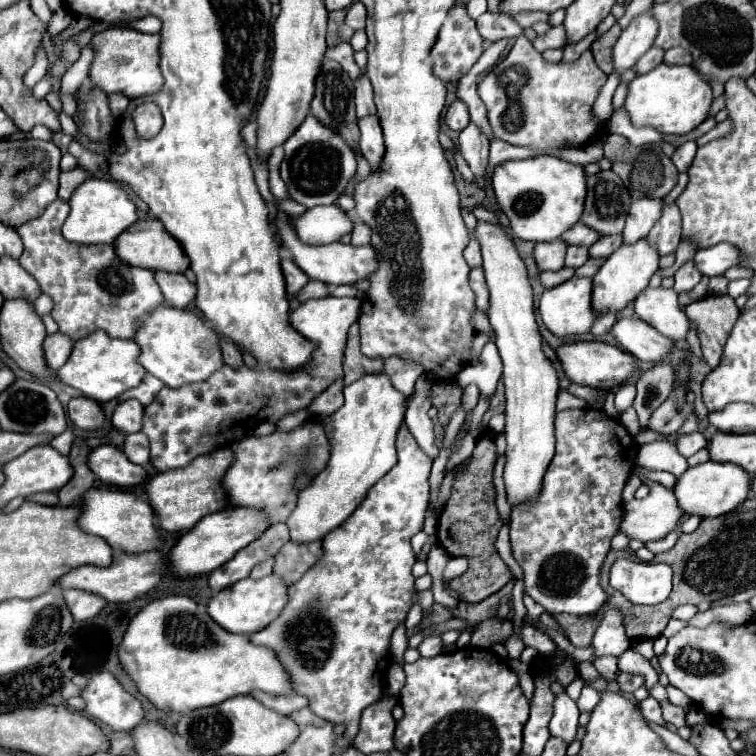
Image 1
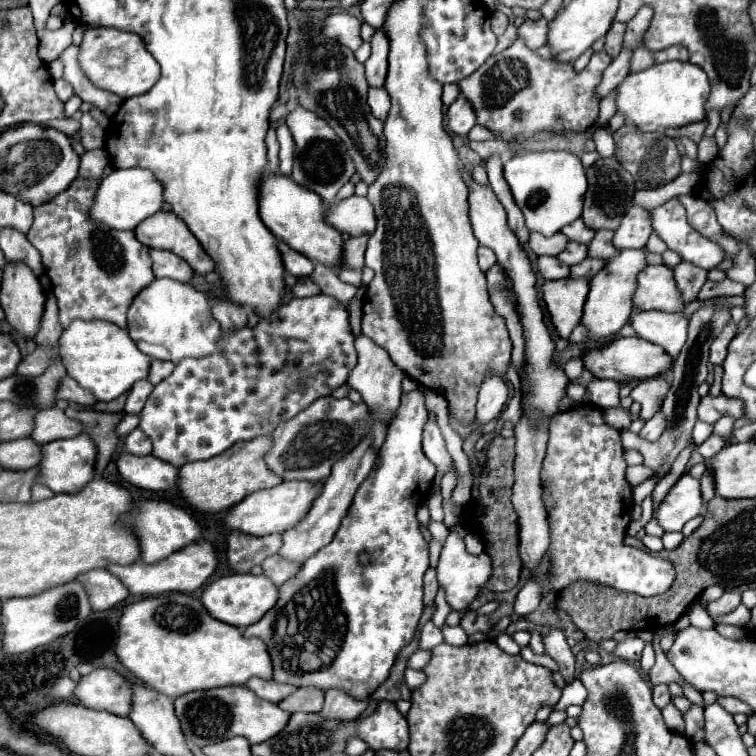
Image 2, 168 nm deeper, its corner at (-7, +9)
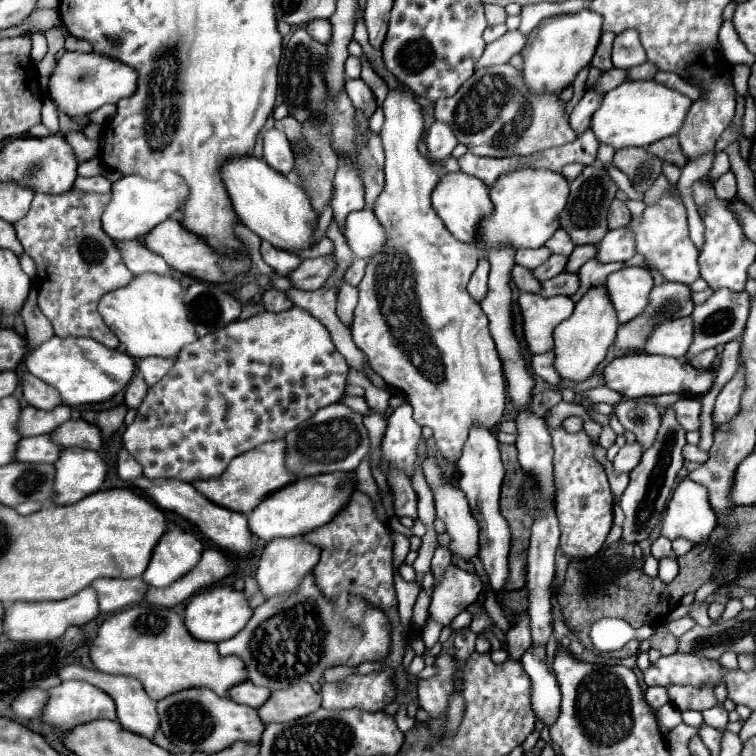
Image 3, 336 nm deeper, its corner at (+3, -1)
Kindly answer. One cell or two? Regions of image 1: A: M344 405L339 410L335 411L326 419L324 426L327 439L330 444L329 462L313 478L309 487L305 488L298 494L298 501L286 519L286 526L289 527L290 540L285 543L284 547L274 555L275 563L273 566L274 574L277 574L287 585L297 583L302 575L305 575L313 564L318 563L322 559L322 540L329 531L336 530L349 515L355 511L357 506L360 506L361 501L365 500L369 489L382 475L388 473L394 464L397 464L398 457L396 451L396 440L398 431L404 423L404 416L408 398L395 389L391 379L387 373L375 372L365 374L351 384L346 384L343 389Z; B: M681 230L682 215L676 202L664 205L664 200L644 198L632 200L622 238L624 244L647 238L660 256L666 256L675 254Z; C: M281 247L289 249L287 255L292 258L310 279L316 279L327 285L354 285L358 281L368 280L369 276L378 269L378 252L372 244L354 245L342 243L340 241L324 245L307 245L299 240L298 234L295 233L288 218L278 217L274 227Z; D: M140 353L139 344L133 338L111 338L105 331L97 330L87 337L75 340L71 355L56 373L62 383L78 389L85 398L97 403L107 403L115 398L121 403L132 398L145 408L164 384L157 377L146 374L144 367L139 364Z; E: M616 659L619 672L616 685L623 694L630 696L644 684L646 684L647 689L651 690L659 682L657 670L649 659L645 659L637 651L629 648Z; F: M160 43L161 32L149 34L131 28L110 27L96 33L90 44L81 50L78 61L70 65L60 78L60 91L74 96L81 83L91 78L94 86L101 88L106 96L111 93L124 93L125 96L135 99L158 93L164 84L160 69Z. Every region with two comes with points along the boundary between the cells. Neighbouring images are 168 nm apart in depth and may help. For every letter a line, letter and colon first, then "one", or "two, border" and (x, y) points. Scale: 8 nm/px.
A: two, border (290, 540), (292, 539), (296, 542), (321, 540)
B: two, border (666, 205), (656, 221), (646, 237)
C: one
D: two, border (146, 374), (135, 387), (128, 388), (115, 397)
E: two, border (619, 673), (639, 674), (643, 678), (644, 683)
F: two, border (91, 43), (95, 53), (88, 69), (89, 77)

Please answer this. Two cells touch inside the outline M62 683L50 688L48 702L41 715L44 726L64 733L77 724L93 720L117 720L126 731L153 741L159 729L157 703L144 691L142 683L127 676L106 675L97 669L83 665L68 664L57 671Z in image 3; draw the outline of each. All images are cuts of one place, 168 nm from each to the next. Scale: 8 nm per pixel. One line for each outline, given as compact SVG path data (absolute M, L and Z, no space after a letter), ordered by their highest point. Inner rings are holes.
M79 663L64 665L57 671L57 674L62 681L81 680L106 692L116 704L117 722L126 731L151 741L154 740L156 732L159 729L157 703L155 700L151 700L150 696L147 696L142 683L139 683L138 680L128 678L127 676L106 675L105 672L98 671L95 668L84 667L83 665L79 665Z
M81 680L62 681L61 684L47 691L49 692L49 698L44 712L41 715L40 722L44 726L53 727L61 735L64 731L71 730L77 724L99 719L117 720L114 700L106 692L103 692L103 690L96 688L92 684Z

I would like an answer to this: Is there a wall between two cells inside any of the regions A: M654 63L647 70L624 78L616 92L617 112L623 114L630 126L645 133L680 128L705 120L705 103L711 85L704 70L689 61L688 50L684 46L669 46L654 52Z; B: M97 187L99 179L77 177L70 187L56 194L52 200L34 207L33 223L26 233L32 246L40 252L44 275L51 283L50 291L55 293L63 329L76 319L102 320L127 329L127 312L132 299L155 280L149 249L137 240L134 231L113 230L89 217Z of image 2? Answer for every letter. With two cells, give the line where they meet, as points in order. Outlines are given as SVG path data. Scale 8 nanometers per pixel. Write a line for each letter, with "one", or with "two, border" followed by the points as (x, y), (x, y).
A: two, border (688, 61), (674, 59), (655, 63)
B: one

